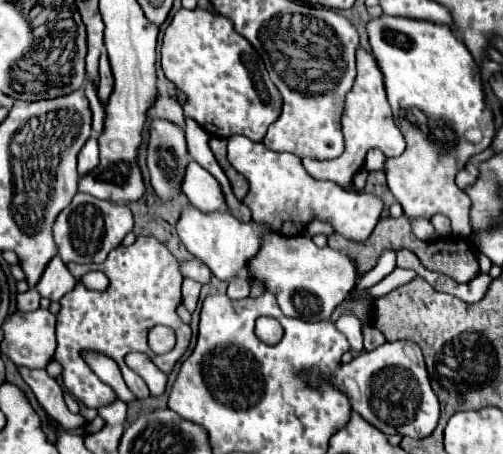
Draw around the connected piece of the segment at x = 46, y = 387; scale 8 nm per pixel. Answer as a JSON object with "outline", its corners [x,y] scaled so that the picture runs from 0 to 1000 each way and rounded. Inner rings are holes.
{"outline":[[[34,808],[34,813],[38,813],[38,826],[46,830],[46,839],[70,866],[74,883],[82,888],[82,896],[109,927],[117,927],[117,936],[125,945],[153,945],[157,936],[169,932],[169,923],[161,914],[145,914],[129,896],[125,857],[113,848],[113,839],[105,830],[97,830],[89,817],[78,817],[78,813],[54,813],[54,808]]]}

